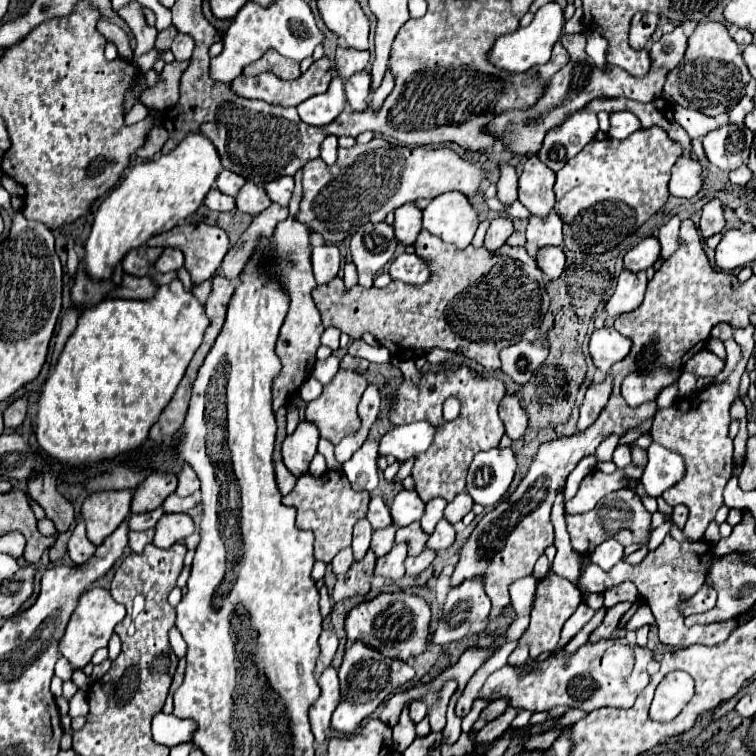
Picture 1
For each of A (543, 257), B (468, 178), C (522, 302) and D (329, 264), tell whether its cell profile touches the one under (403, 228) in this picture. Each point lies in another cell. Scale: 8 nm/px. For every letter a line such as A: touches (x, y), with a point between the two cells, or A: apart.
A: apart
B: touches (402, 205)
C: touches (417, 237)
D: apart

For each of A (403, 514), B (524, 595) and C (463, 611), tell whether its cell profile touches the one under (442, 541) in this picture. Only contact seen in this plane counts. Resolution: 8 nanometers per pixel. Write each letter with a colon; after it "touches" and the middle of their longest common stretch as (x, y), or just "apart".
A: apart
B: apart
C: apart

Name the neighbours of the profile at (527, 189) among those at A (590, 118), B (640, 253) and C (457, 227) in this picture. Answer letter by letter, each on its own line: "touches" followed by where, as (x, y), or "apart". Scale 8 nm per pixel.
A: touches (546, 165)
B: apart
C: apart

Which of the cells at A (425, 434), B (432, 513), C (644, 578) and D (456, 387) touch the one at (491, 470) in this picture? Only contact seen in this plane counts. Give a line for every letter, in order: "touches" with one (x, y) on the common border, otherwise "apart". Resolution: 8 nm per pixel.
A: apart
B: apart
C: apart
D: touches (471, 462)

